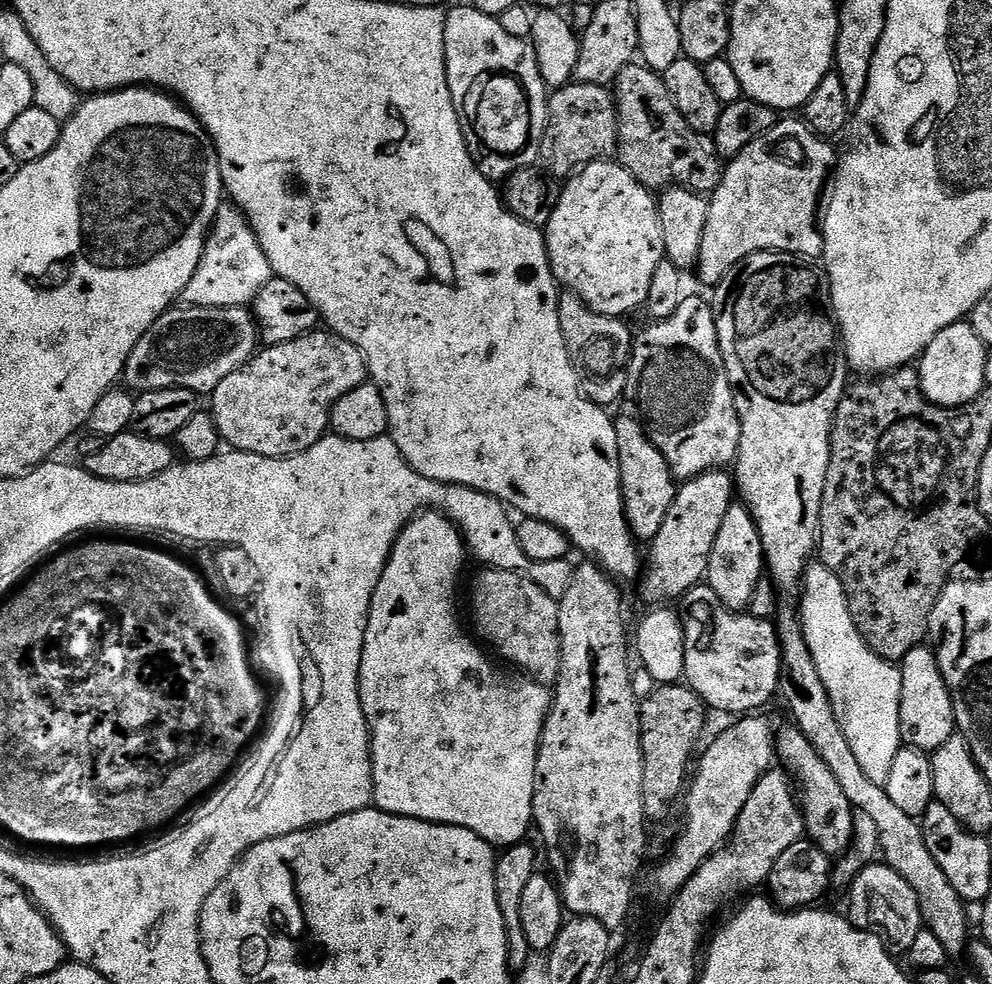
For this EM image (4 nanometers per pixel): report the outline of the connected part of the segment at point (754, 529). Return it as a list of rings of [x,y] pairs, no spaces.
[[[734,502],[726,510],[726,518],[718,530],[718,538],[714,538],[714,550],[710,550],[706,582],[710,586],[710,590],[714,590],[714,594],[718,594],[718,598],[728,609],[732,612],[744,612],[747,604],[755,598],[756,591],[760,588],[760,575],[763,577],[765,572],[764,551],[758,534],[758,526],[754,522],[750,510],[745,508],[743,503]]]

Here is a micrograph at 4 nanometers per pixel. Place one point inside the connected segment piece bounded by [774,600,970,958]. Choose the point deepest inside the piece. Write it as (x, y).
(943, 912)

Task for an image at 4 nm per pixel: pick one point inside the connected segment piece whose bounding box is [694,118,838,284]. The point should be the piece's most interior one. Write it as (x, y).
(763, 203)

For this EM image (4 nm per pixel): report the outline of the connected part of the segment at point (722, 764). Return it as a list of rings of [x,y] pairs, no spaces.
[[[748,714],[737,720],[740,721],[722,731],[699,755],[684,798],[684,829],[673,842],[668,857],[648,876],[648,896],[661,906],[675,898],[708,856],[724,847],[737,824],[738,814],[742,814],[742,806],[746,806],[746,798],[750,798],[754,786],[773,767],[776,745],[771,722],[764,714]]]

